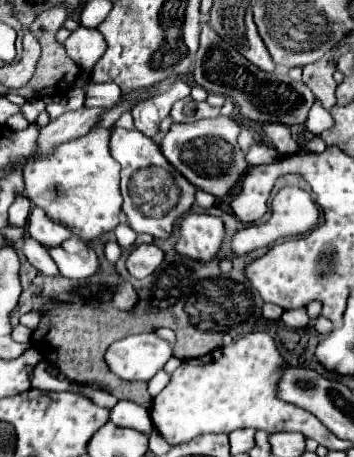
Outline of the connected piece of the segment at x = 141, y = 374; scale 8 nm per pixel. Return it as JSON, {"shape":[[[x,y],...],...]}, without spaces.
{"shape":[[[133,334],[117,340],[107,350],[107,364],[123,380],[149,382],[171,358],[171,344],[151,334]]]}

